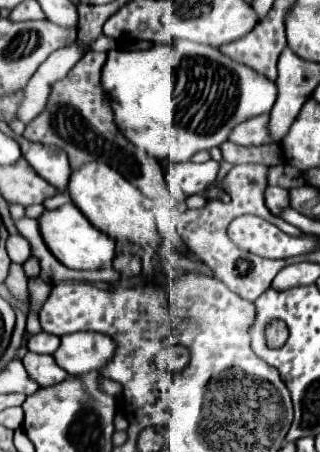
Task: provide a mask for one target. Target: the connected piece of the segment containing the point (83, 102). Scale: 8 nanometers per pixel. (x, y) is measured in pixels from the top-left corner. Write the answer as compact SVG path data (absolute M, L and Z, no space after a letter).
M88 50L78 60L78 64L68 72L68 76L54 84L46 110L26 126L22 136L30 142L62 148L68 154L72 170L78 170L82 164L88 164L88 162L104 162L116 172L120 172L130 184L134 184L140 190L164 188L164 180L162 180L164 170L160 162L148 156L144 150L136 148L132 142L128 142L114 122L110 100L100 82L104 62L106 62L104 52Z

